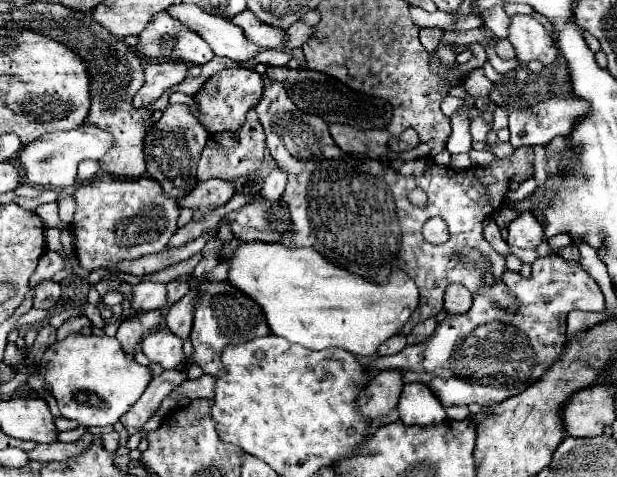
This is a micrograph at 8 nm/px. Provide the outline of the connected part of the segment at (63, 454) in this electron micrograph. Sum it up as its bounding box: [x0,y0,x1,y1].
[27,433,93,461]

